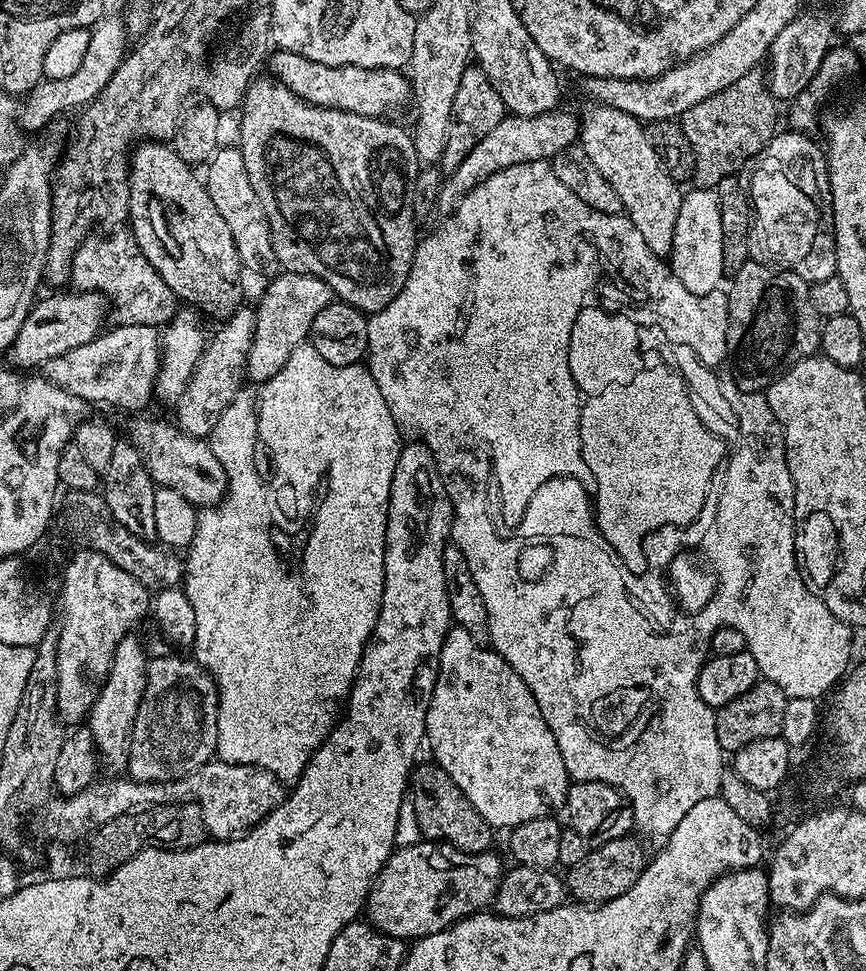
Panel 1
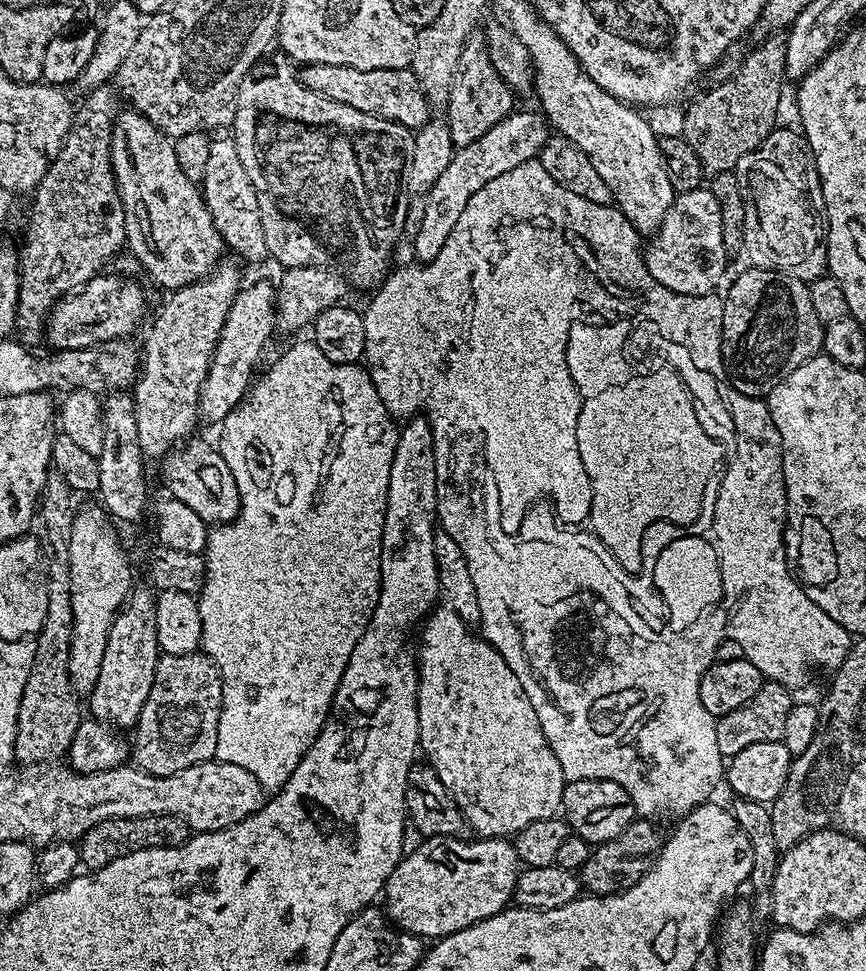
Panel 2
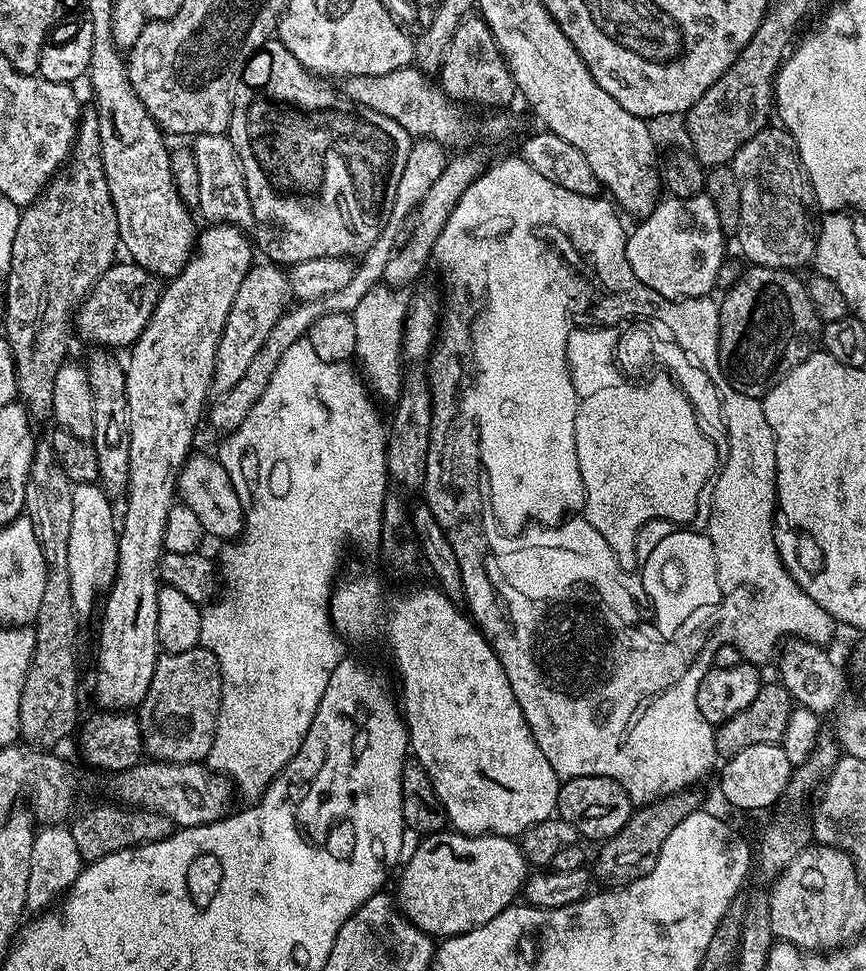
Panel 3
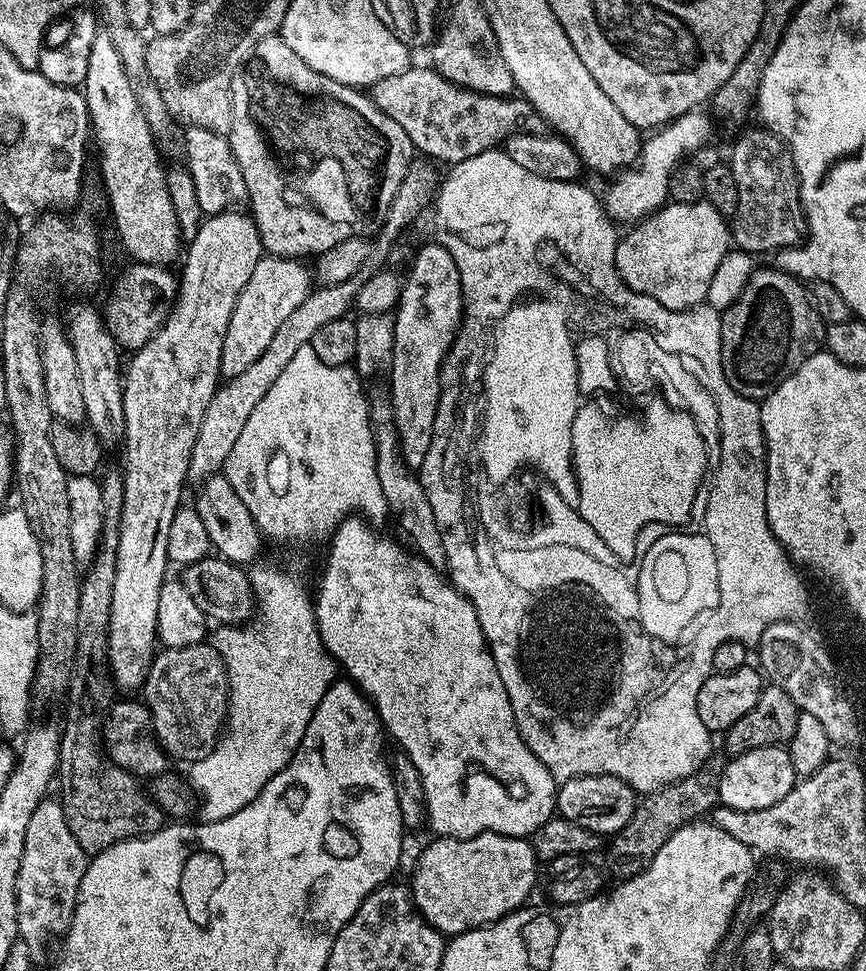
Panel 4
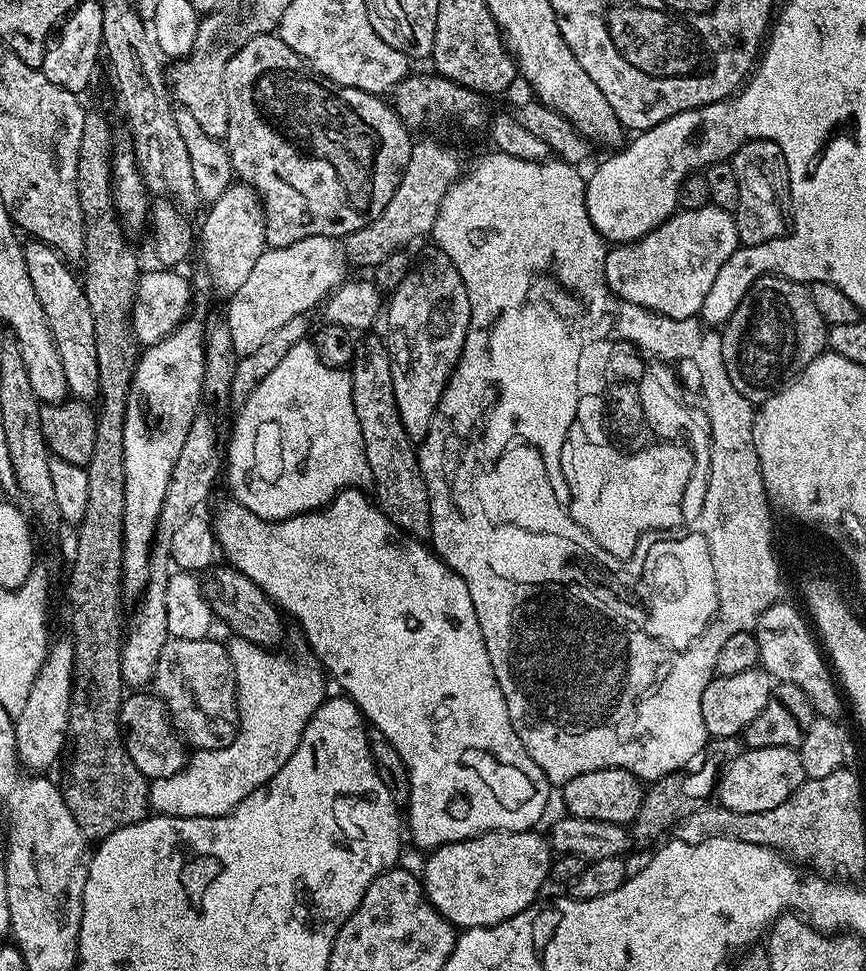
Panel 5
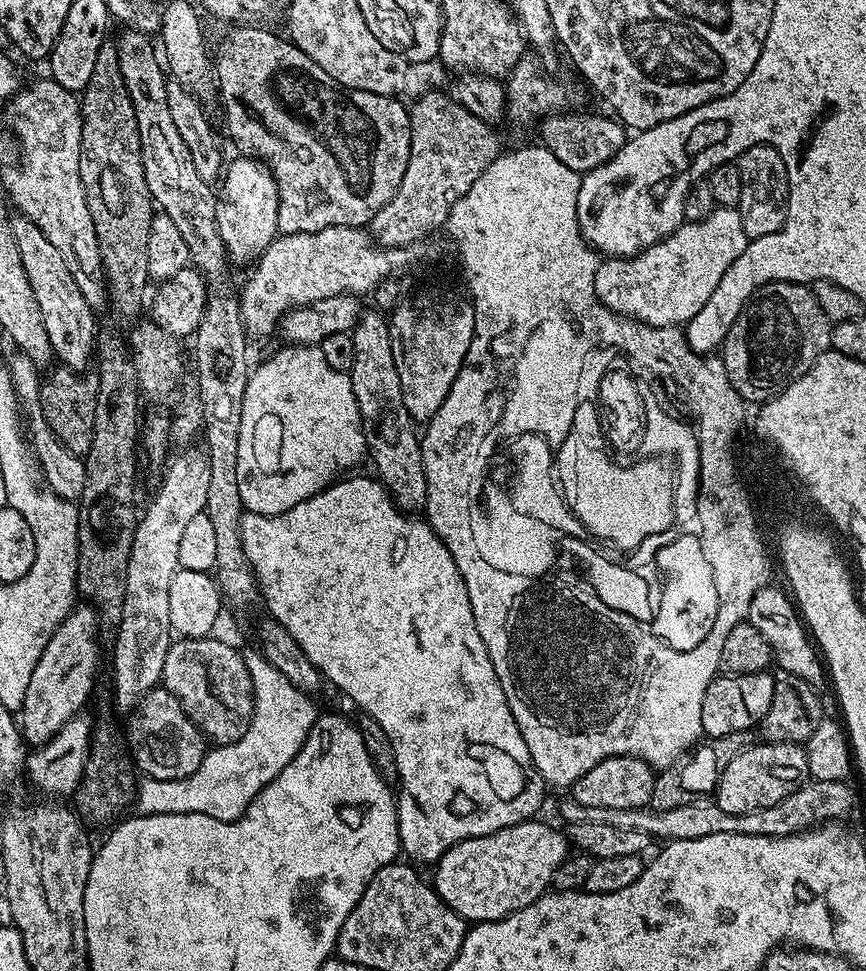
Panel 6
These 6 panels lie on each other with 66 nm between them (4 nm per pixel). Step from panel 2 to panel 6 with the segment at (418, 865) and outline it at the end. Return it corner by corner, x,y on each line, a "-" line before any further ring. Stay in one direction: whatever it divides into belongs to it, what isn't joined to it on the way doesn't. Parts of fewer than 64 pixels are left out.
540,818
523,820
520,824
506,826
494,834
460,840
452,848
447,848
442,858
434,865
434,887
442,902
446,902
446,906
450,906
450,910
457,912
463,920
500,920
503,916
514,914
545,895
554,878
554,870
558,870
558,866
569,855
570,845
563,831
555,832
550,825
543,824

